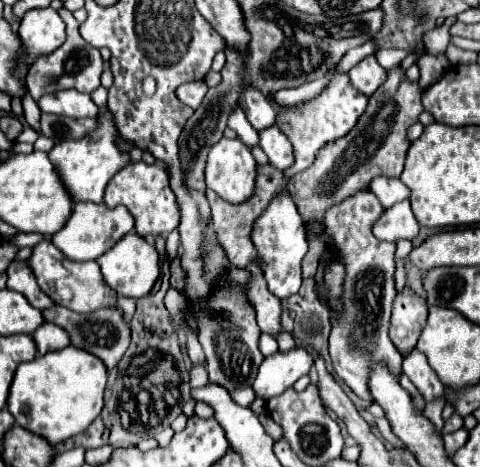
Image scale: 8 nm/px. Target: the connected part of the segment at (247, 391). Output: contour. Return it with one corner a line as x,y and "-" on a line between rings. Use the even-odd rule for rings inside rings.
251,386
238,387
238,389
235,389
230,394
232,399
234,399
236,403
240,403
242,407
248,407
255,399
255,394

